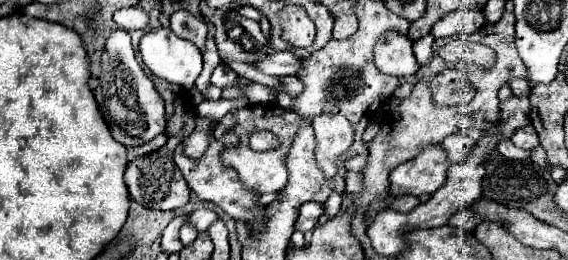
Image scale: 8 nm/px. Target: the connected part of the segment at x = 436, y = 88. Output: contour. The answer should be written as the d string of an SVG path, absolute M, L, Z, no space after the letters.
M446 69L432 81L432 93L438 105L458 105L474 97L474 85L460 71Z

